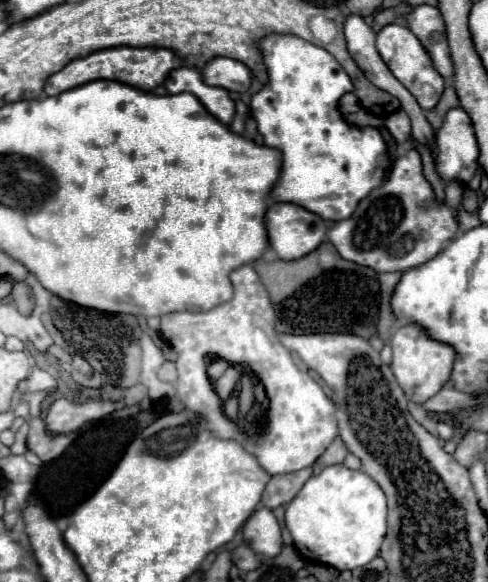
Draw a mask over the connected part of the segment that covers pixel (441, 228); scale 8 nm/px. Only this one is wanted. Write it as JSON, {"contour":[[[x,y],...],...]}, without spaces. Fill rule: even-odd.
{"contour":[[[409,150],[393,162],[387,180],[359,202],[351,218],[341,220],[327,230],[327,240],[343,260],[373,268],[375,272],[403,272],[415,268],[441,252],[459,232],[449,206],[429,208],[429,212],[421,208],[429,196],[433,196],[433,188],[423,178],[421,156],[417,150]]]}

